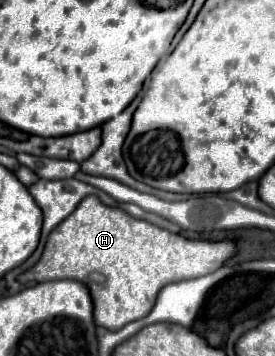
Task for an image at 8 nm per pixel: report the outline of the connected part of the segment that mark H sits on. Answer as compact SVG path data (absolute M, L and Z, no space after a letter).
M88 195L68 219L50 231L40 261L22 273L18 281L82 281L94 301L96 325L114 331L148 315L164 285L208 275L230 259L234 251L236 245L232 241L192 241L148 221L134 219L122 209L106 207L98 197Z

